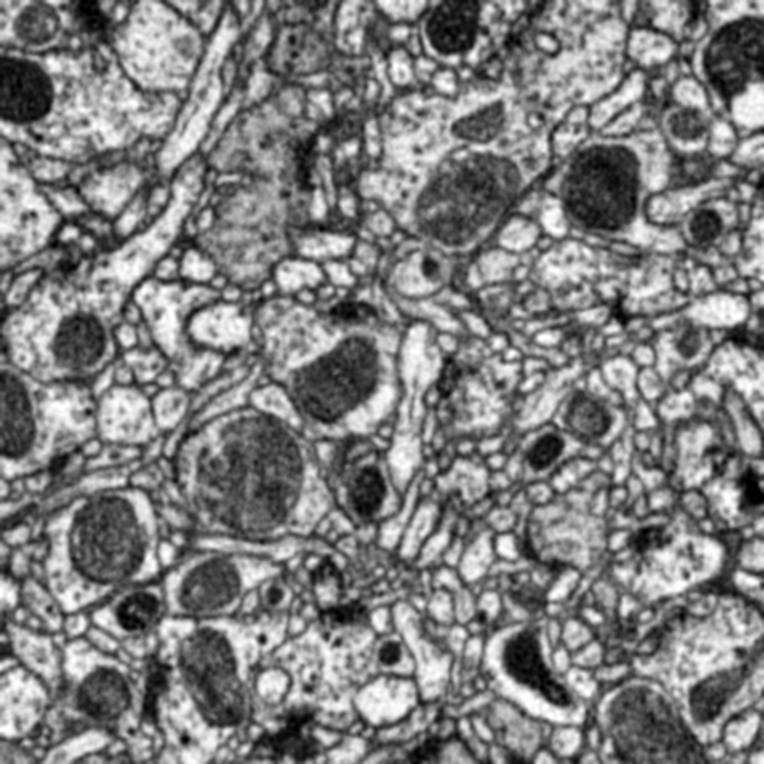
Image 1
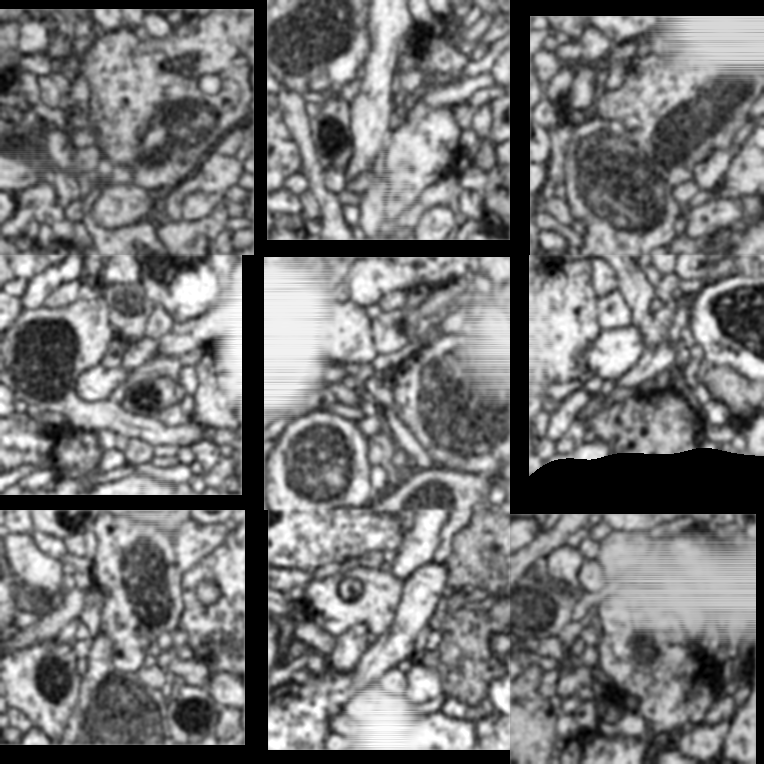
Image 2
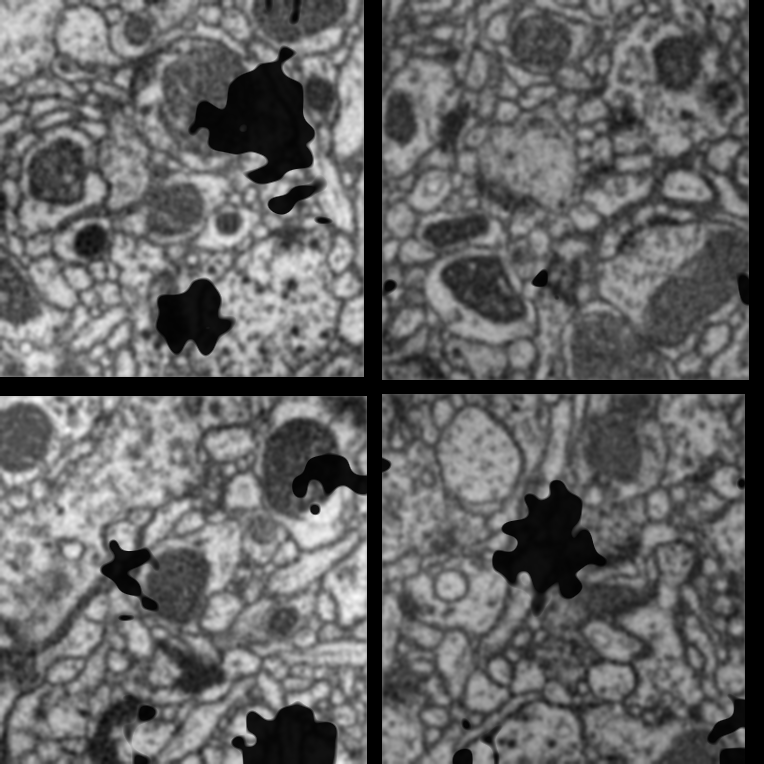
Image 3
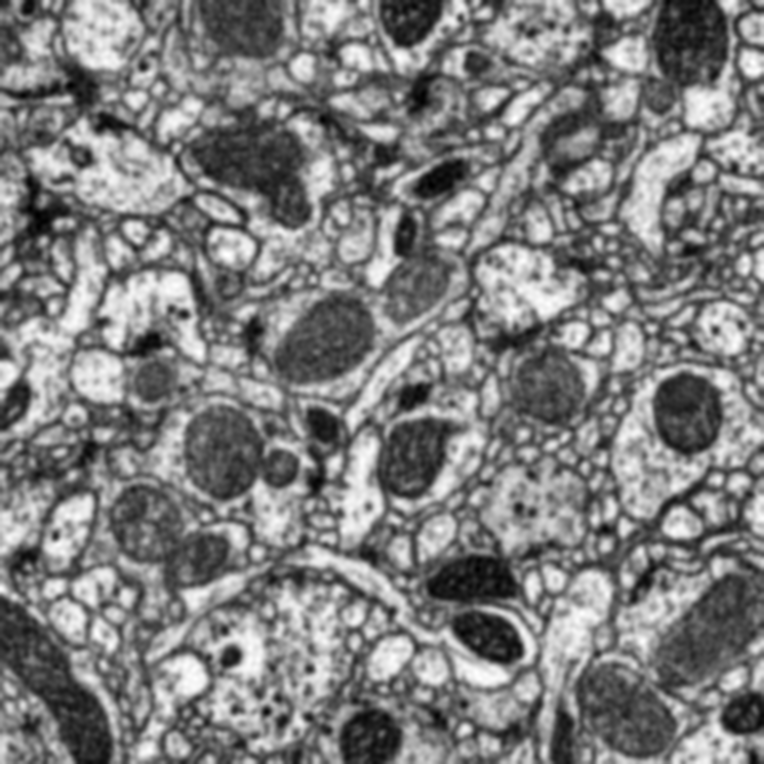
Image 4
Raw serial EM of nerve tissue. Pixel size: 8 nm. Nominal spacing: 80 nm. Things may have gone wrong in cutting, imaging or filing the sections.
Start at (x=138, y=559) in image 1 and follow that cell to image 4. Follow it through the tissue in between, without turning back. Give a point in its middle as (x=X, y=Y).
(x=66, y=532)

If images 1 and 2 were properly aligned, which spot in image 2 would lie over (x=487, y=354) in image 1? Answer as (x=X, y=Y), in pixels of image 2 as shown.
(x=455, y=15)

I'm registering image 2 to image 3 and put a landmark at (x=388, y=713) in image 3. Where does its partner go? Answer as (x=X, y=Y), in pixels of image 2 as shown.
(x=279, y=714)

